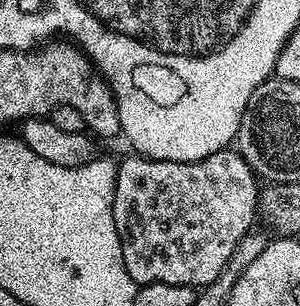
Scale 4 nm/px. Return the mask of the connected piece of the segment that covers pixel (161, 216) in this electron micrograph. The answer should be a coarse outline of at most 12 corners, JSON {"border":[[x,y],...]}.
{"border":[[235,150],[118,161],[129,278],[202,290],[252,231]]}

